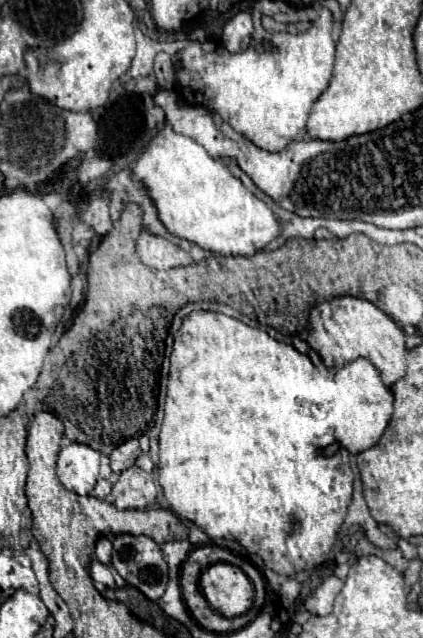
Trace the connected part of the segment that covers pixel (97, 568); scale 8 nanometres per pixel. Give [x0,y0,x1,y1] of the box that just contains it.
[90,559,116,589]

